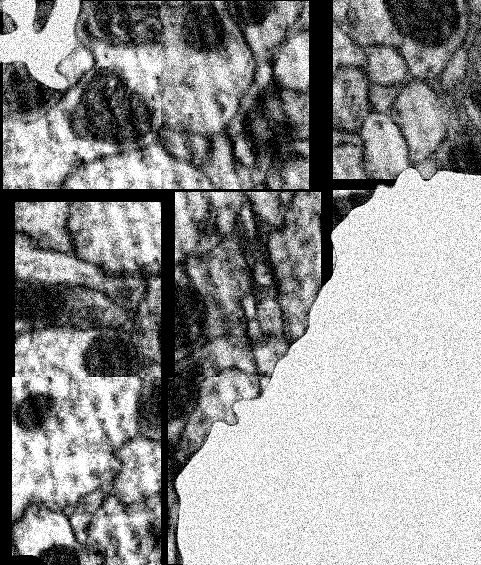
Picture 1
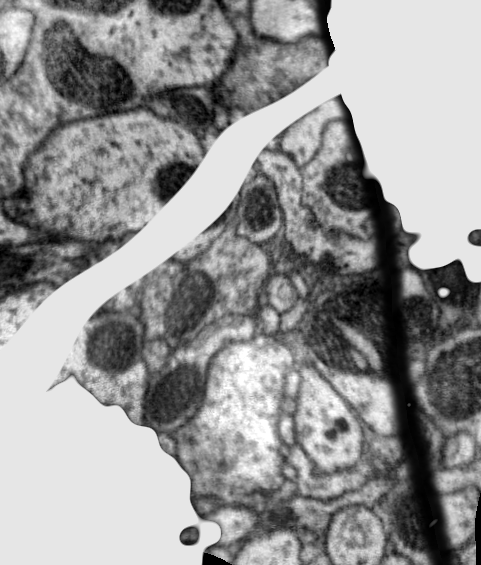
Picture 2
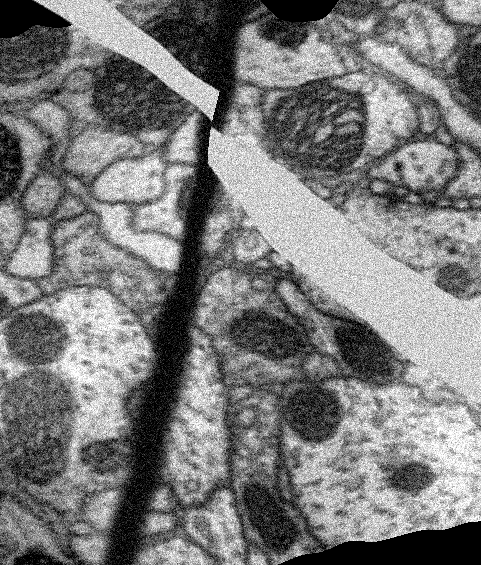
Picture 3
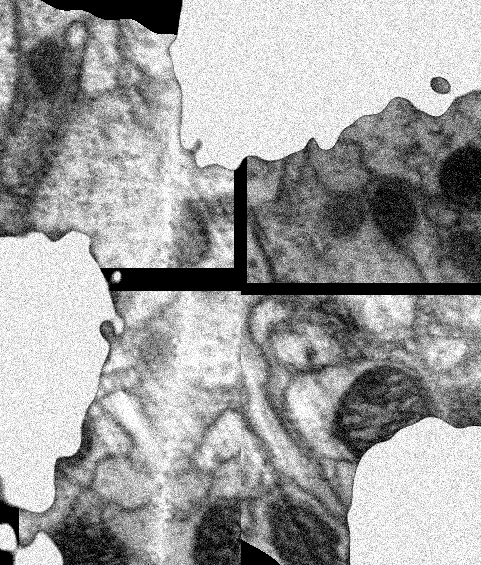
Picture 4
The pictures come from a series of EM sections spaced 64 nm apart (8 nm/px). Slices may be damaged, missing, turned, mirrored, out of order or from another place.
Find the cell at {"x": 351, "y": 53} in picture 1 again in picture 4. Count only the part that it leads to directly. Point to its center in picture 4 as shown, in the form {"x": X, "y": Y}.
{"x": 222, "y": 440}

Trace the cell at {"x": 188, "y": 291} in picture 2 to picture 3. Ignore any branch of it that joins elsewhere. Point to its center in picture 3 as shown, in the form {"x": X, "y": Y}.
{"x": 258, "y": 334}

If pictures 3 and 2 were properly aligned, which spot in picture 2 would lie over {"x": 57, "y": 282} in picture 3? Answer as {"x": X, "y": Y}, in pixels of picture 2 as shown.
{"x": 240, "y": 33}

